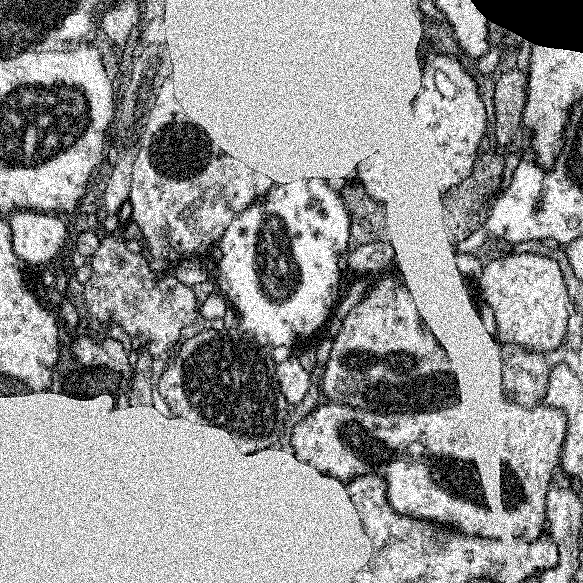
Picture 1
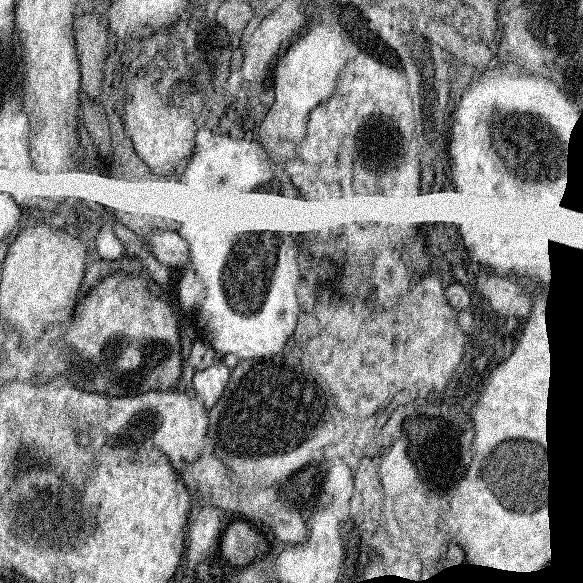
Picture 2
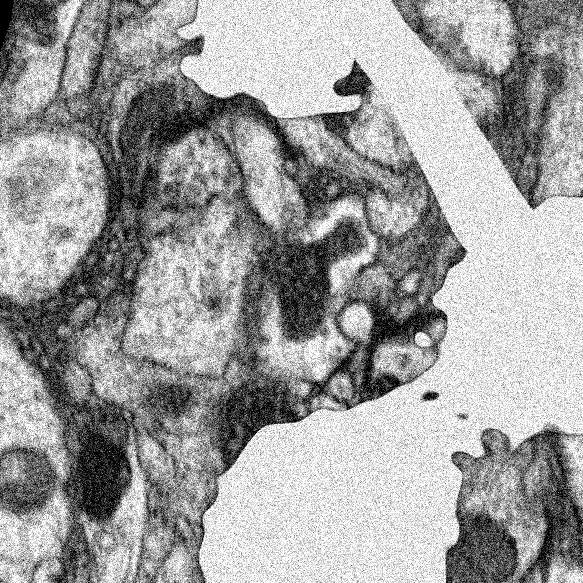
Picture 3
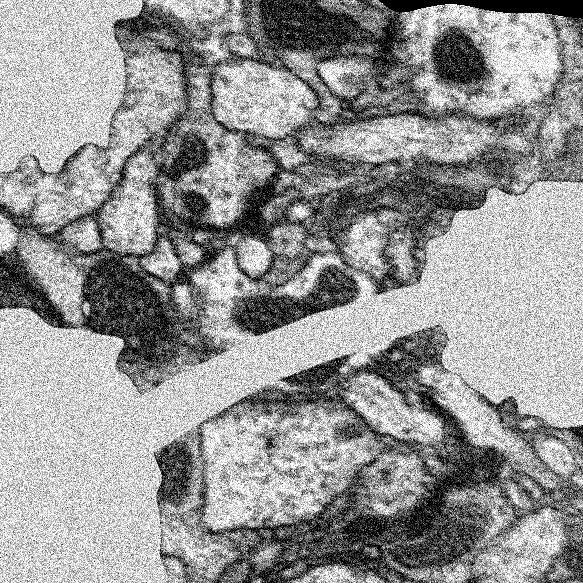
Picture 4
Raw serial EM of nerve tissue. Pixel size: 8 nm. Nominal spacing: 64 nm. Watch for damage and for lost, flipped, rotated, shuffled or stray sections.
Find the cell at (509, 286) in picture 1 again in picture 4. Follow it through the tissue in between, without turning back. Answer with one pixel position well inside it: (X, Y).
(252, 97)

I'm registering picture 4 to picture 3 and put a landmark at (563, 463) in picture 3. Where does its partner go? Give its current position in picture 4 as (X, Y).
(164, 18)

